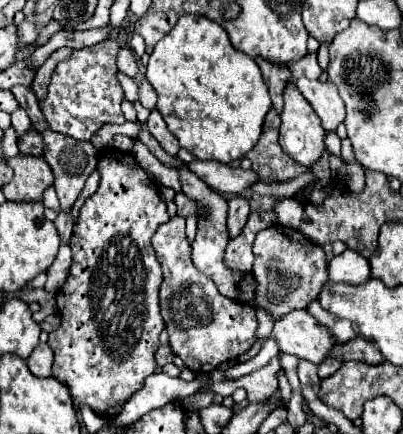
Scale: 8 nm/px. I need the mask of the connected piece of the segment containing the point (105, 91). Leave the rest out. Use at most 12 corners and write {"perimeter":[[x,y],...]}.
{"perimeter":[[113,39],[57,63],[51,131],[89,141],[125,123]]}

